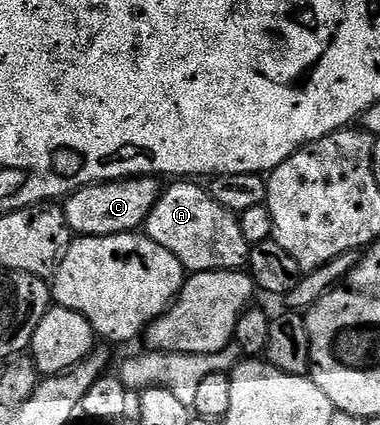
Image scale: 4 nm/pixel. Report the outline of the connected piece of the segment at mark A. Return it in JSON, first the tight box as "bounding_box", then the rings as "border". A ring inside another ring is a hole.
{"bounding_box":[144,182,251,273],"border":[[[173,182],[162,191],[157,205],[145,219],[144,235],[153,239],[163,250],[171,250],[184,266],[186,273],[232,272],[248,265],[251,245],[243,238],[240,219],[228,212],[197,182]]]}

